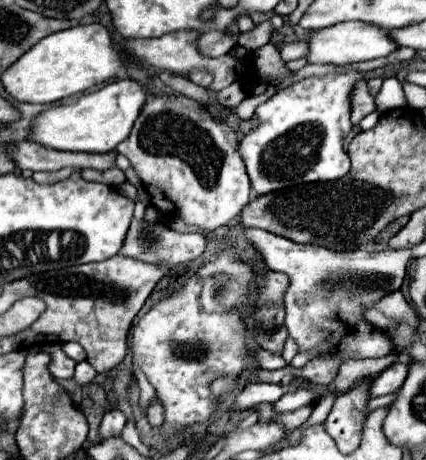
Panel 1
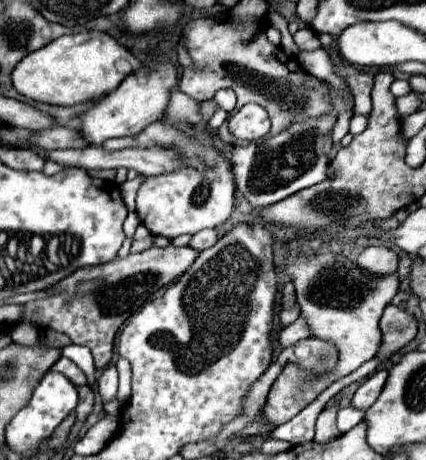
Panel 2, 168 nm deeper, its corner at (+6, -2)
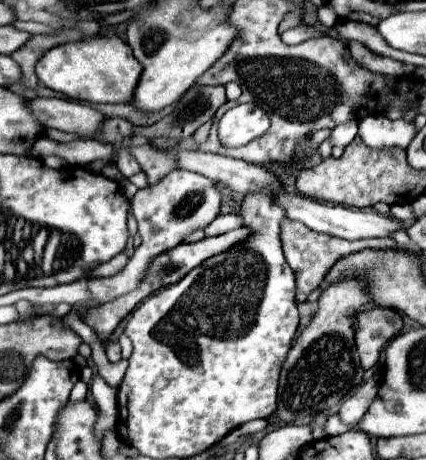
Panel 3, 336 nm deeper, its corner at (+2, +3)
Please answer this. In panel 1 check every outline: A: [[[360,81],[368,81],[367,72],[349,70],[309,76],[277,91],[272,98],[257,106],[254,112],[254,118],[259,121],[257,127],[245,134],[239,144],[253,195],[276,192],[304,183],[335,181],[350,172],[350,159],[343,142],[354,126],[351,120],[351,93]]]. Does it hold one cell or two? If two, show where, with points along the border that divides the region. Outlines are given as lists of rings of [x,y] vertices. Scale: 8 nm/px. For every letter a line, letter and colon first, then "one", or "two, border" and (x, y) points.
A: one

